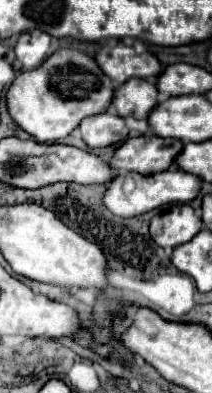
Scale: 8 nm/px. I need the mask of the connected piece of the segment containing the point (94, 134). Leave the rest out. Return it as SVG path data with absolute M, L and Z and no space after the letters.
M111 111L83 119L79 125L79 131L83 135L83 141L93 149L121 143L129 135L129 129L127 129L123 117L119 117Z

